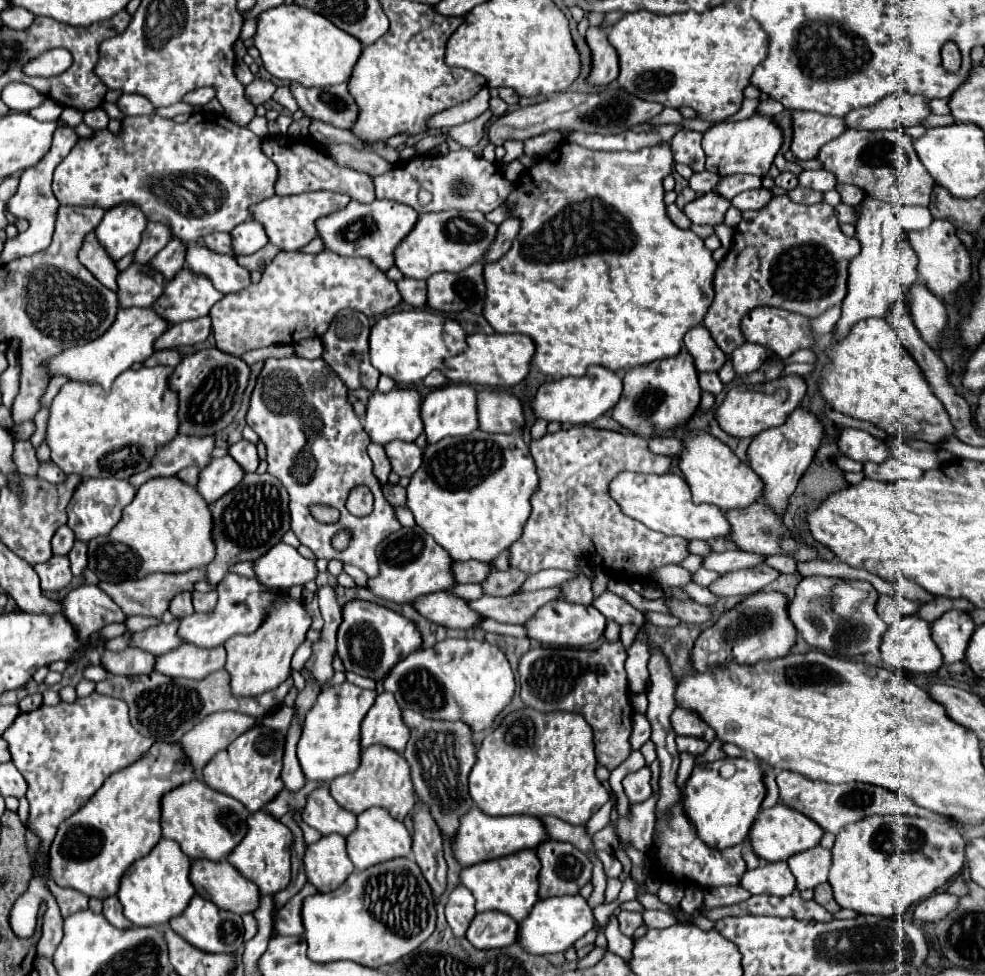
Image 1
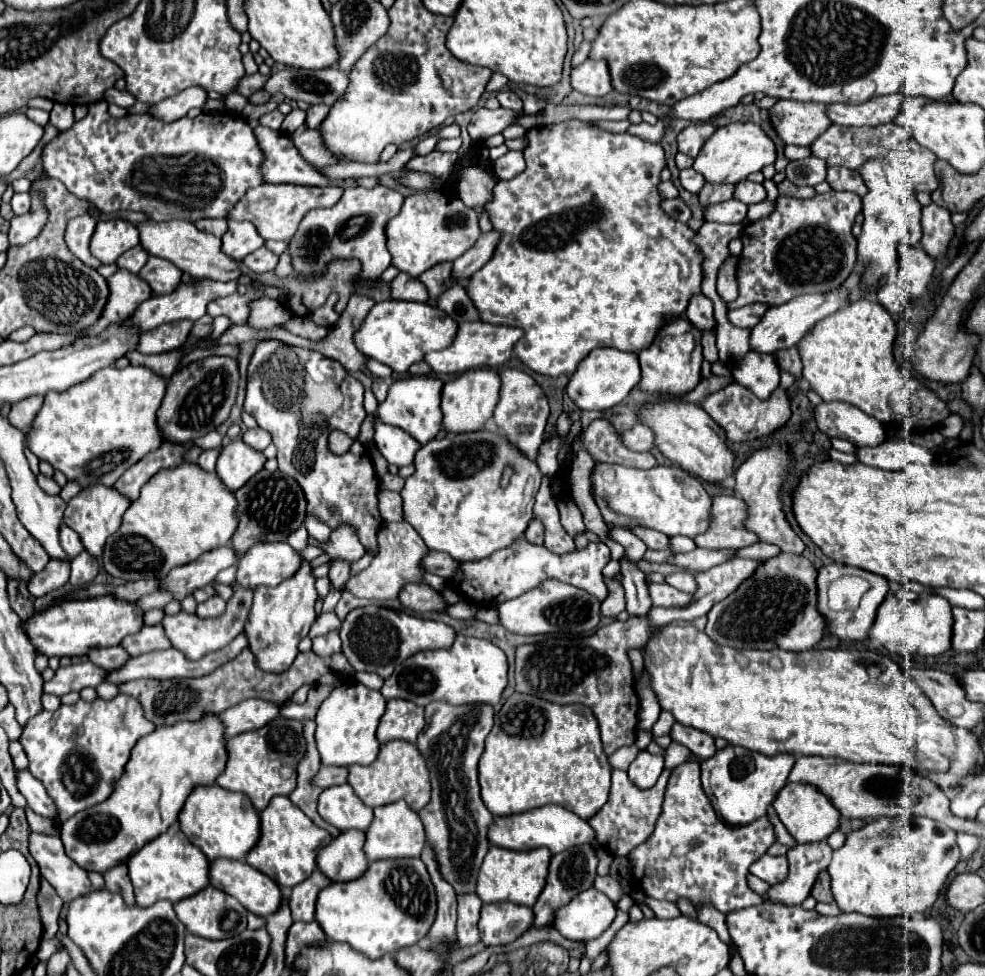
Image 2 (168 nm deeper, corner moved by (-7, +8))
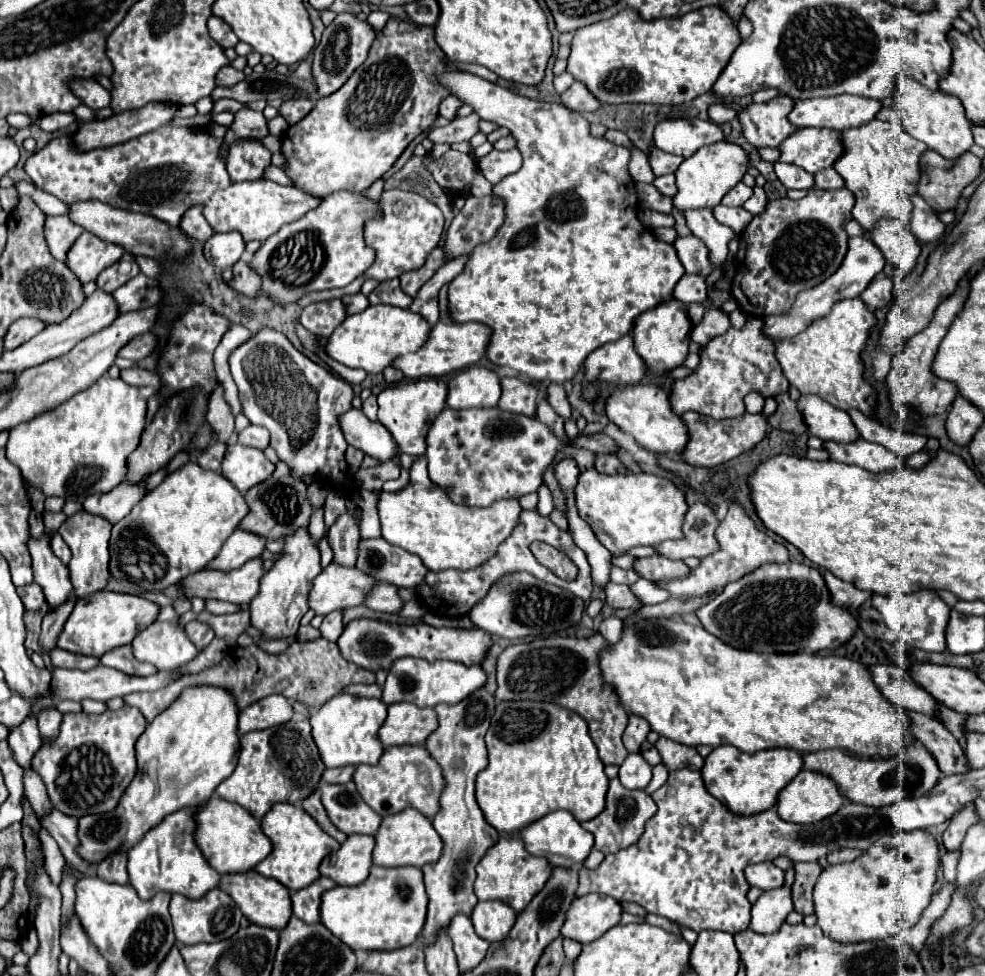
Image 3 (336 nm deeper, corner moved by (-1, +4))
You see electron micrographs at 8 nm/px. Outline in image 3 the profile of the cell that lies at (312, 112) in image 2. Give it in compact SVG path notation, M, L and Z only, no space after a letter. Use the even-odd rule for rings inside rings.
M299 97L299 99L291 99L291 101L285 101L279 109L279 113L287 119L289 125L295 125L299 123L303 117L309 115L309 111L315 107L315 101L313 99L305 99L305 97Z

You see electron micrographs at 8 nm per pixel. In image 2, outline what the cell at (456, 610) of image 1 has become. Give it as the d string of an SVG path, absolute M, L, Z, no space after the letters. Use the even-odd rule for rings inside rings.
M409 583L401 589L399 597L401 605L409 611L415 613L425 613L425 611L443 611L445 601L441 597L441 593L437 593L435 589L431 589L425 583Z

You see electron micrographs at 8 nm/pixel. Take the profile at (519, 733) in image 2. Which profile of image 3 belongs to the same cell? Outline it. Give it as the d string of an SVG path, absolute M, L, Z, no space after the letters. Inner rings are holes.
M501 701L491 717L491 727L485 735L489 763L477 775L477 803L489 825L499 831L515 833L539 817L565 809L579 823L597 817L605 809L605 793L609 779L603 773L603 761L597 757L597 747L589 737L587 723L573 711L539 701Z

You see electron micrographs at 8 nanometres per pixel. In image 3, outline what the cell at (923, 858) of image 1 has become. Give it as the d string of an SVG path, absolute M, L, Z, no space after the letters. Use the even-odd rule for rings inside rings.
M913 829L881 837L857 859L829 865L815 883L817 925L835 941L871 941L895 937L913 927L923 909L931 903L937 881L941 845L923 831Z

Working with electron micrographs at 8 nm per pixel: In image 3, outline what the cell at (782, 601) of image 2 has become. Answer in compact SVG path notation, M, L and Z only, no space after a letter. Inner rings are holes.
M765 563L755 571L743 575L741 579L729 583L721 593L717 593L707 605L697 613L705 631L725 641L735 649L747 649L757 653L817 653L823 649L837 649L851 639L853 631L859 627L857 617L843 609L835 607L829 601L829 591L821 573L803 563Z

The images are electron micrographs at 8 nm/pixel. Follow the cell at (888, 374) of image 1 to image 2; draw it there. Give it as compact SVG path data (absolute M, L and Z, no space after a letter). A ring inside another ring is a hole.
M859 297L819 321L799 341L797 349L803 363L801 375L823 401L851 403L883 425L896 423L906 431L933 430L949 415L947 403L917 379L905 377L893 355L895 339L897 327L893 317L877 301Z

